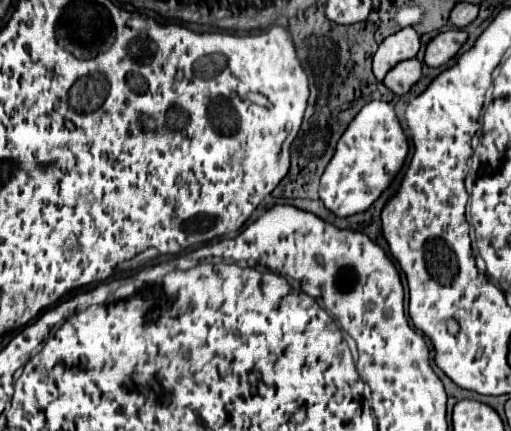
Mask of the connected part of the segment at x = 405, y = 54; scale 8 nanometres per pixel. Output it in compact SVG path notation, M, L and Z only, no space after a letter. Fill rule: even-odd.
M408 26L408 28L402 28L400 32L388 36L376 56L374 56L374 62L372 62L372 70L374 70L374 76L378 80L384 80L384 76L402 60L410 60L418 54L420 50L420 34Z

